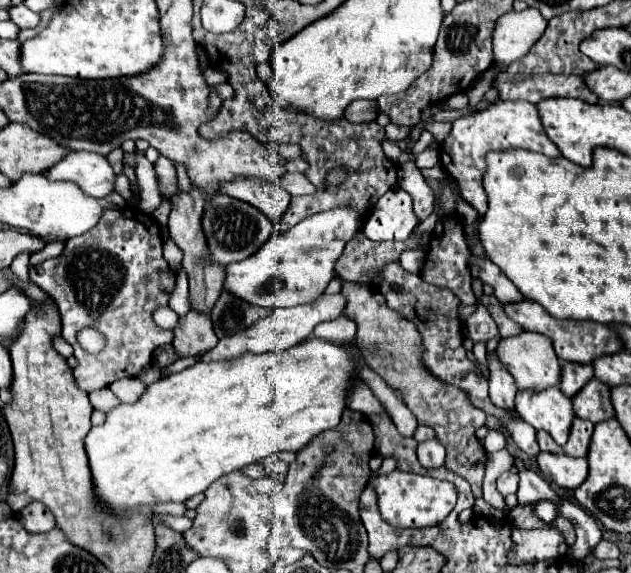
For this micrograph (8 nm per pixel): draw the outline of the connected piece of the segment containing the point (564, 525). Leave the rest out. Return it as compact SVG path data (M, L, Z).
M558 517L558 519L552 521L552 527L556 527L556 529L564 535L564 539L568 541L568 545L574 545L574 541L576 541L576 533L574 533L574 527L572 527L570 521Z

